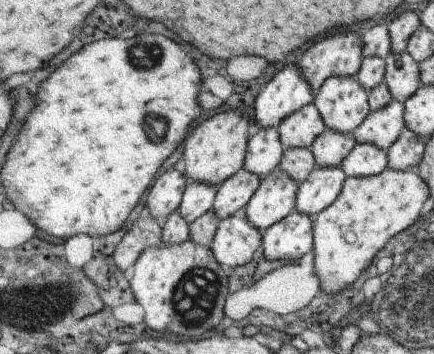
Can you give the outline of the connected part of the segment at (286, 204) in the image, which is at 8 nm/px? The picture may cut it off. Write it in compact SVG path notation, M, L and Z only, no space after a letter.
M276 169L261 184L252 203L245 210L249 221L265 233L273 225L287 220L297 210L297 199L300 196L300 183L297 183L284 169Z

